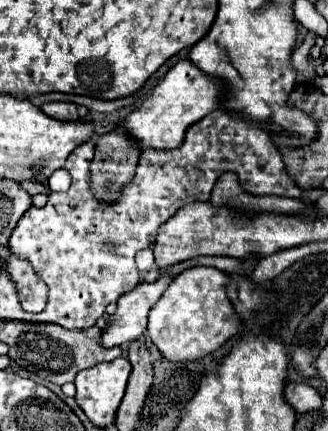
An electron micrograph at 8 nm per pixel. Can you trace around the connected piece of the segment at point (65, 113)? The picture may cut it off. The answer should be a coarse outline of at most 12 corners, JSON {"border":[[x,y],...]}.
{"border":[[45,103],[41,111],[57,121],[77,121],[77,105]]}

